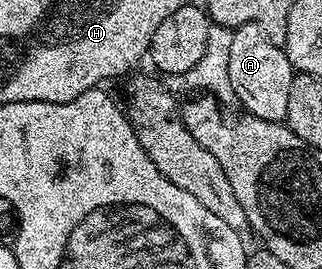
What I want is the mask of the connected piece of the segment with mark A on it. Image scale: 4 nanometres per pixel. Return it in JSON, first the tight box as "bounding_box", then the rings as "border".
{"bounding_box":[228,24,295,121],"border":[[[255,24],[233,29],[232,46],[228,46],[228,82],[230,91],[243,104],[245,111],[261,120],[285,121],[288,94],[295,76],[283,45],[274,44],[264,30]]]}

